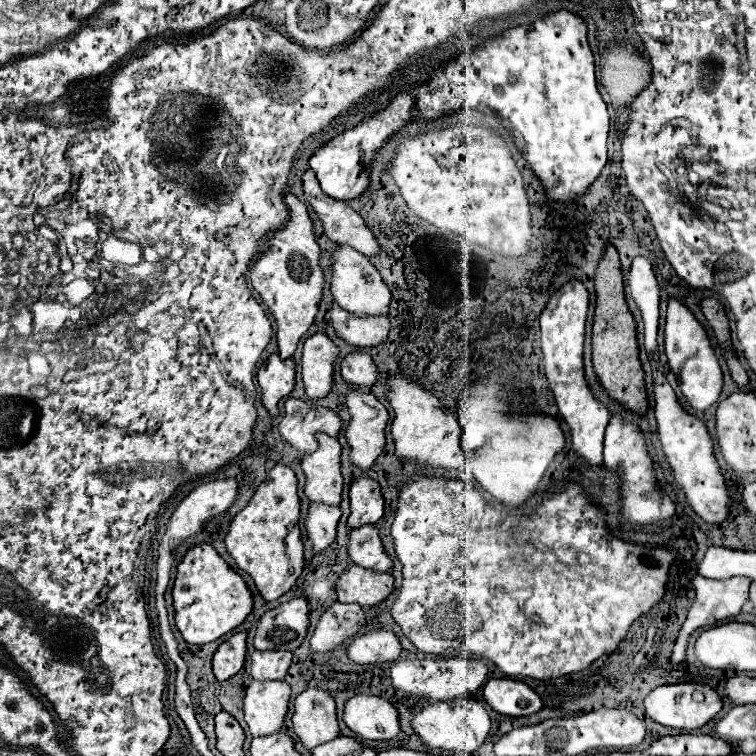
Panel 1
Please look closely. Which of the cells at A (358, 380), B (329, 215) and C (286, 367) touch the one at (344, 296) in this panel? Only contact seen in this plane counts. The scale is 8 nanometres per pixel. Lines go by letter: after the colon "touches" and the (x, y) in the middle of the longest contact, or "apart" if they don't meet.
A: apart
B: touches (356, 249)
C: apart

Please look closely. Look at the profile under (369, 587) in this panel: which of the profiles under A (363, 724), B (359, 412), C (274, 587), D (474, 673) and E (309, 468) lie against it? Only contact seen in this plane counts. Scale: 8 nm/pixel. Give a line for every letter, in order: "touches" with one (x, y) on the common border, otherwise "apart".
A: apart
B: apart
C: apart
D: apart
E: apart

